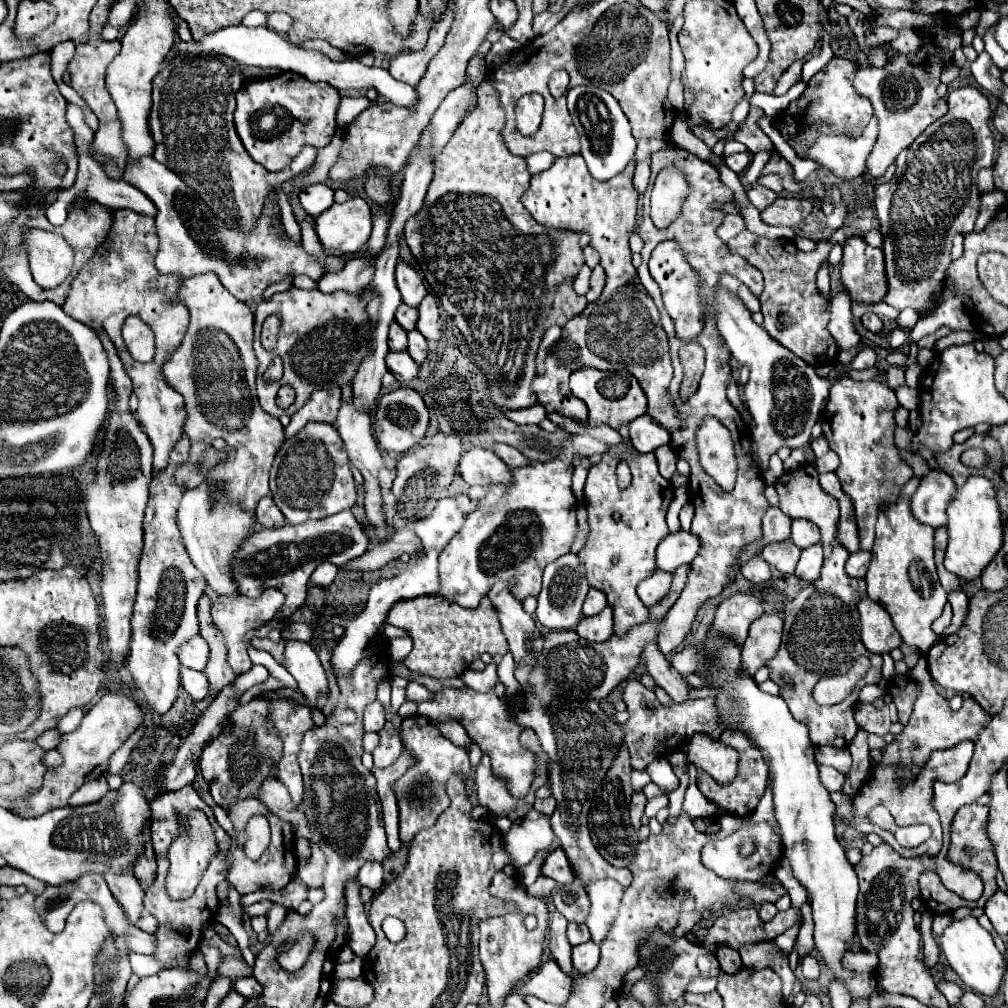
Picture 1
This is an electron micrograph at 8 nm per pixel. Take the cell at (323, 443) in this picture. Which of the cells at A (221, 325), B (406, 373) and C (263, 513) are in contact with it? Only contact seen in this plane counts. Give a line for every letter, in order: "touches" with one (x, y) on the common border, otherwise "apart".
A: touches (271, 466)
B: apart
C: touches (278, 507)

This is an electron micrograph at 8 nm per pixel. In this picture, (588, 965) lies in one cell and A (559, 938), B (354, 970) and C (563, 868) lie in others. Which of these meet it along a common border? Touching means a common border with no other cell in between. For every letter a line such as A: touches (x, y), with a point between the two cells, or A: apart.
A: touches (571, 960)
B: apart
C: apart

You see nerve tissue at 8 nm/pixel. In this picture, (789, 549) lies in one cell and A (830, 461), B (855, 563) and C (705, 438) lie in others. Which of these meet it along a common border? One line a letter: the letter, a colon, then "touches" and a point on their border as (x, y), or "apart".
A: apart
B: apart
C: apart

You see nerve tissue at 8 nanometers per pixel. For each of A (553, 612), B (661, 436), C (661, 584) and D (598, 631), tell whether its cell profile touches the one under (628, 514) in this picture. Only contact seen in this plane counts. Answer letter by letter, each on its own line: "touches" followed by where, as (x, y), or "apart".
A: touches (584, 570)
B: touches (645, 453)
C: touches (637, 592)
D: touches (613, 617)

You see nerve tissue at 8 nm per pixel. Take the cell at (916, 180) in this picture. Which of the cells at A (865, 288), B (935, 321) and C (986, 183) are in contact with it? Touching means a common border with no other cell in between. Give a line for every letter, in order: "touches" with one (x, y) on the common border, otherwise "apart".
A: touches (886, 274)
B: touches (932, 309)
C: touches (976, 179)

